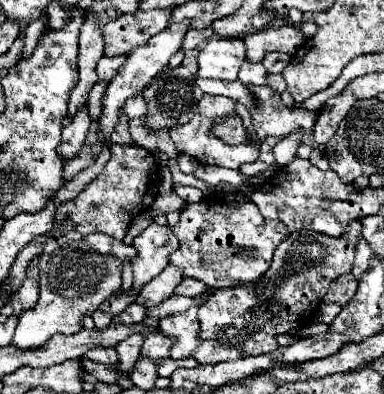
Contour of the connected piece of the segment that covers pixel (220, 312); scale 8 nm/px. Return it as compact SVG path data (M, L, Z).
M353 221L339 237L317 235L317 231L291 233L275 249L267 273L251 283L215 291L209 301L199 307L201 345L193 351L193 357L205 365L275 351L279 347L275 335L307 327L317 315L317 303L327 293L327 285L351 271L359 235L361 221Z

